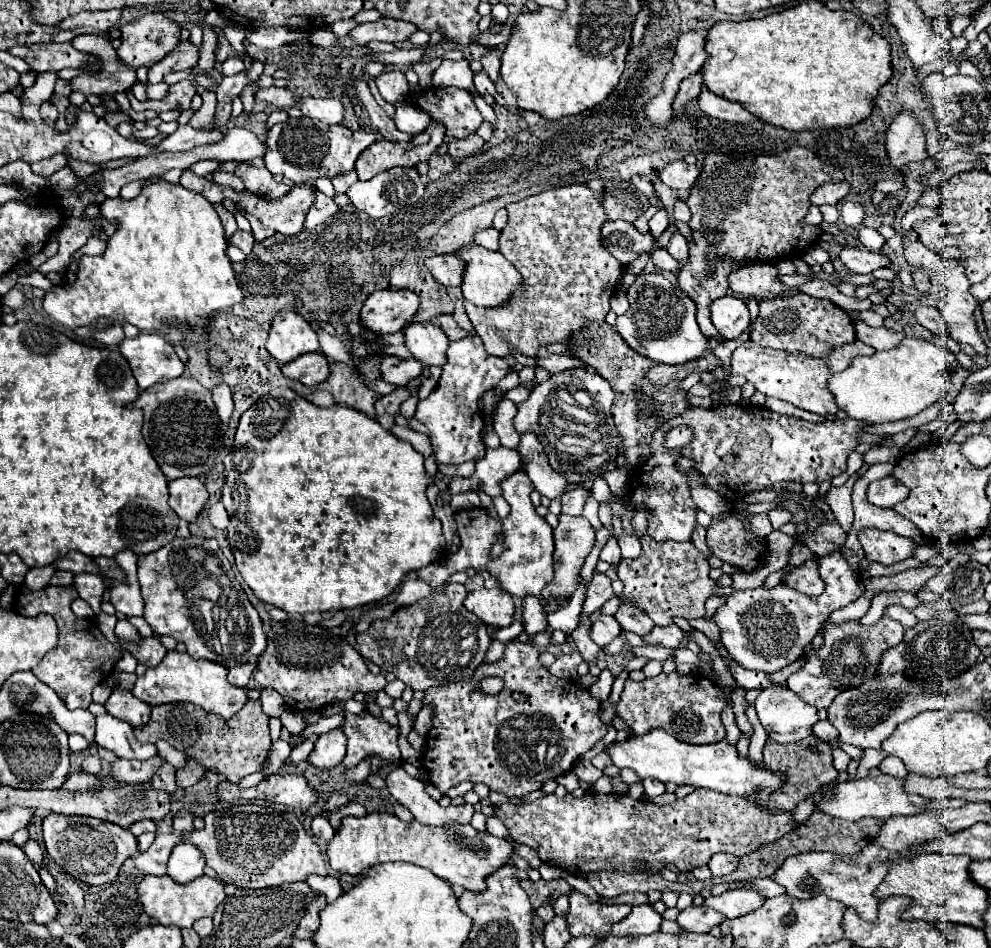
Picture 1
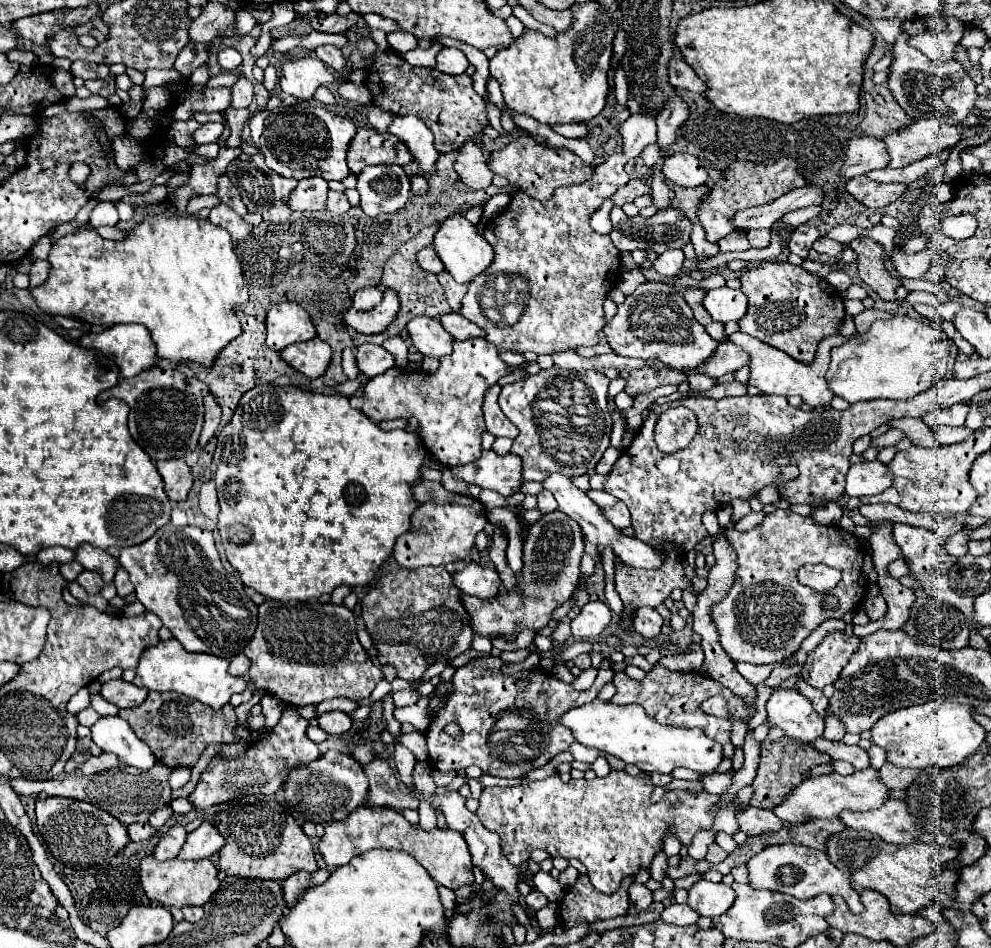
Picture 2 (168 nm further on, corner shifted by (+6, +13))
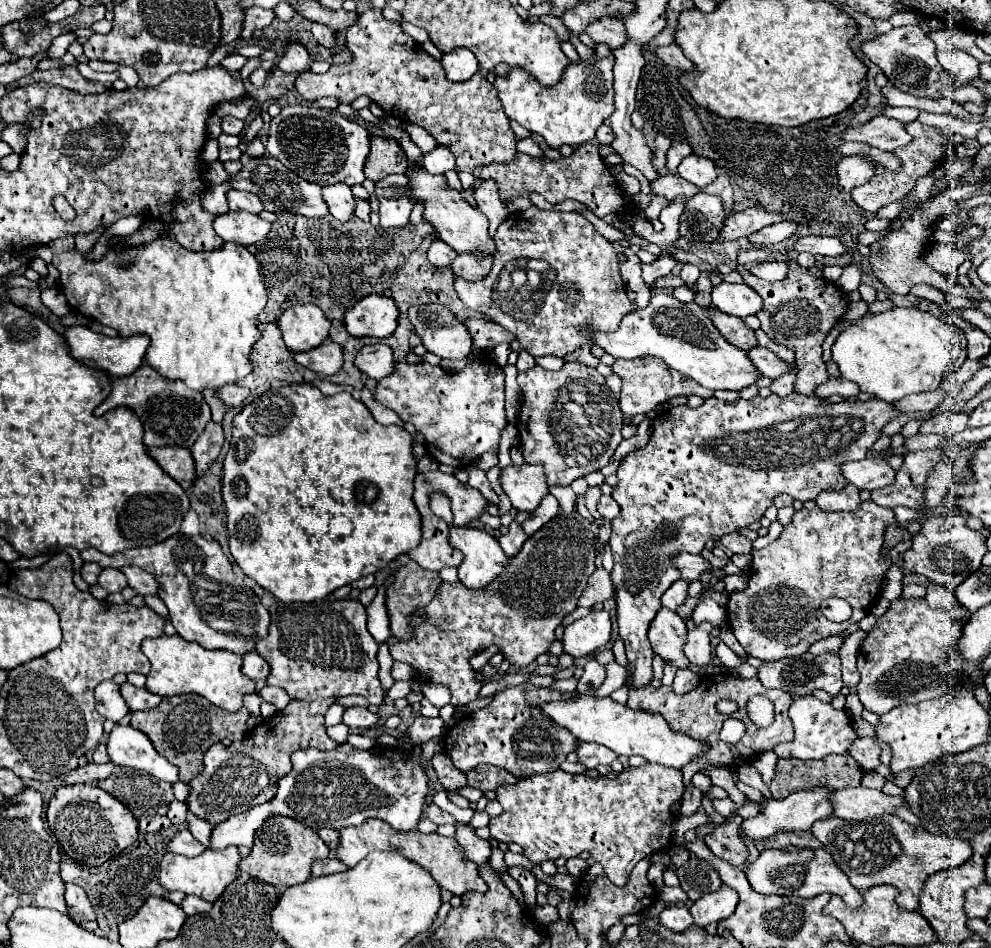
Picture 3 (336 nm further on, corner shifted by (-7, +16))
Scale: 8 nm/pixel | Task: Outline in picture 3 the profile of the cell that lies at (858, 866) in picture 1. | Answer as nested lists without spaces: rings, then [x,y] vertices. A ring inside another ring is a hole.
[[[784,848],[784,850],[762,850],[760,856],[748,864],[746,878],[750,882],[750,888],[758,894],[776,894],[776,896],[800,896],[800,898],[812,898],[816,894],[828,892],[836,894],[844,900],[848,908],[858,908],[864,898],[862,894],[850,884],[850,880],[836,868],[836,862],[832,860],[832,854],[826,848]]]

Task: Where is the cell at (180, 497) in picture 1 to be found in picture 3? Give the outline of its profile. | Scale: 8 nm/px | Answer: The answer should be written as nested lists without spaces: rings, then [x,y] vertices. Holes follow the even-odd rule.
[[[152,446],[148,454],[158,462],[158,466],[170,474],[184,490],[192,488],[196,470],[192,464],[192,454],[186,448],[170,448],[170,446]]]

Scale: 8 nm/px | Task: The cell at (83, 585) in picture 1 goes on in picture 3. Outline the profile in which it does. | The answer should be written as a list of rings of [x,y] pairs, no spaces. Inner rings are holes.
[[[104,568],[102,574],[100,574],[100,580],[98,584],[108,590],[108,592],[122,592],[128,582],[126,582],[126,576],[120,572],[120,570],[112,570],[112,568]]]

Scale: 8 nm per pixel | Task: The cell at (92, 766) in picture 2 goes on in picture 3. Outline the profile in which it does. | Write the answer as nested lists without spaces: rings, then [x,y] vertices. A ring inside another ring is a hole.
[[[88,762],[86,766],[82,768],[76,768],[64,776],[60,776],[60,780],[64,784],[80,784],[80,782],[86,782],[86,784],[92,784],[92,782],[98,782],[98,780],[106,780],[114,770],[114,764],[112,762],[106,762],[106,764],[94,764],[94,762]]]

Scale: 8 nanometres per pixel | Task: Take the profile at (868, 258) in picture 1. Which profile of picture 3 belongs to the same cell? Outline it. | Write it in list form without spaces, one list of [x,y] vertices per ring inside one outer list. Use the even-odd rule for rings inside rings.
[[[804,236],[798,238],[794,248],[798,252],[810,252],[814,256],[840,256],[846,252],[844,244],[838,238],[828,238],[828,236]]]

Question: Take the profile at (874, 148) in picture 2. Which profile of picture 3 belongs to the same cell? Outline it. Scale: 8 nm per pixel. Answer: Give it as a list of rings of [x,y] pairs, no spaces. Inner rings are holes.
[[[860,156],[842,158],[836,166],[838,174],[838,188],[840,192],[850,192],[852,188],[868,182],[872,178],[872,164]]]

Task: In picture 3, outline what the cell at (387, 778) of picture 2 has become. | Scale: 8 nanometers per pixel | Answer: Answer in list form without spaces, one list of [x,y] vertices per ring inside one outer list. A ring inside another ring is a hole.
[[[430,804],[428,806],[428,814],[426,814],[432,822],[436,822],[436,824],[456,824],[456,820],[454,820],[454,816],[452,814],[448,814],[448,812],[444,812],[444,810],[440,810],[436,804]]]

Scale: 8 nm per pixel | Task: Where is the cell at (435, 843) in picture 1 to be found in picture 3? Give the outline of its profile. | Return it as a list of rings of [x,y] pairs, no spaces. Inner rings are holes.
[[[366,820],[362,826],[352,826],[352,828],[340,830],[340,844],[338,844],[336,854],[338,854],[338,860],[344,862],[348,868],[356,866],[372,850],[388,850],[388,852],[402,854],[404,858],[422,866],[436,880],[436,884],[440,888],[452,892],[454,896],[462,896],[470,890],[476,890],[476,892],[488,890],[488,886],[484,884],[484,880],[480,878],[480,874],[476,870],[476,864],[464,856],[464,850],[458,846],[458,842],[454,838],[444,838],[436,832],[422,834],[418,830],[396,832],[396,830],[392,830],[390,824],[384,824],[382,820]]]

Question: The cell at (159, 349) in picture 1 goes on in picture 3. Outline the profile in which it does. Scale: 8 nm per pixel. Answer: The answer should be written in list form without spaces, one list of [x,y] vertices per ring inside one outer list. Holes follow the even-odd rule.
[[[68,326],[64,332],[64,340],[66,340],[70,356],[74,360],[78,360],[80,364],[84,364],[88,368],[98,368],[110,376],[132,374],[144,362],[144,352],[148,350],[148,338],[146,336],[108,338],[104,334],[92,332],[90,328],[84,328],[84,326]]]

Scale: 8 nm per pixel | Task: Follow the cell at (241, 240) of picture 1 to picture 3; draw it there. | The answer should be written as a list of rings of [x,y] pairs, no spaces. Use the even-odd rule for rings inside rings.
[[[226,212],[214,220],[214,230],[226,242],[250,246],[268,236],[270,222],[248,212]]]

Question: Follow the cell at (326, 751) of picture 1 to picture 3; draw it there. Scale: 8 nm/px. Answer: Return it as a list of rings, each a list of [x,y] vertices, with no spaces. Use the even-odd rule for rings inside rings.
[[[346,708],[344,712],[344,724],[350,730],[358,730],[358,728],[370,728],[378,722],[378,714],[372,714],[368,708]]]

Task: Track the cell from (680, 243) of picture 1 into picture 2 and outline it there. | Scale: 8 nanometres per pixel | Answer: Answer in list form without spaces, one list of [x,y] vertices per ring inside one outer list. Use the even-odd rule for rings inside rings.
[[[671,249],[671,251],[665,251],[661,253],[655,263],[653,263],[653,269],[661,275],[669,275],[669,277],[675,277],[683,265],[683,251],[681,249]]]

